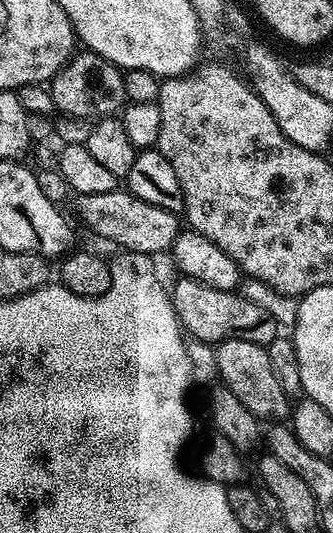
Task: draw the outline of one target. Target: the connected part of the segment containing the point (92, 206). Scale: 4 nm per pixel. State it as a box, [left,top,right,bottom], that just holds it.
[76,189,179,257]

